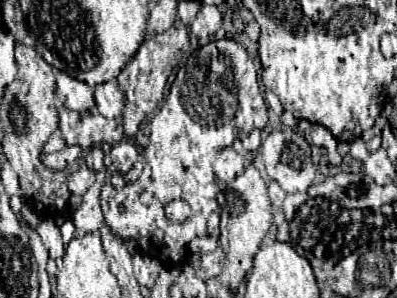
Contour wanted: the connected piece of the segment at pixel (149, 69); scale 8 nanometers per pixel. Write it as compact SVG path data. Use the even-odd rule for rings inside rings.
M172 25L168 31L164 33L156 33L154 37L150 37L148 41L144 39L140 43L140 49L136 51L136 55L124 65L124 69L120 71L120 75L116 77L118 85L120 85L120 91L124 93L126 97L126 107L124 107L124 135L128 139L132 139L136 133L138 133L138 127L140 123L156 111L158 103L162 101L164 97L164 87L166 87L166 81L172 73L172 69L178 65L180 57L184 51L188 51L190 47L190 35L188 35L188 27L184 25Z

